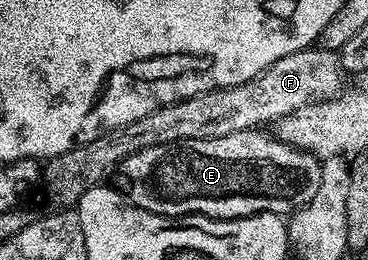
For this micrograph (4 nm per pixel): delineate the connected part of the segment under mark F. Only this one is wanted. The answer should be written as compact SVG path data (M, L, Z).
M307 48L292 52L244 84L162 106L132 124L103 132L86 146L70 150L60 158L49 159L40 174L41 185L46 185L47 196L58 205L55 207L77 207L86 187L109 183L117 175L119 164L144 148L184 140L208 140L265 127L265 122L275 123L292 111L311 106L314 101L327 102L329 98L337 98L344 90L342 77L342 63L335 51Z

